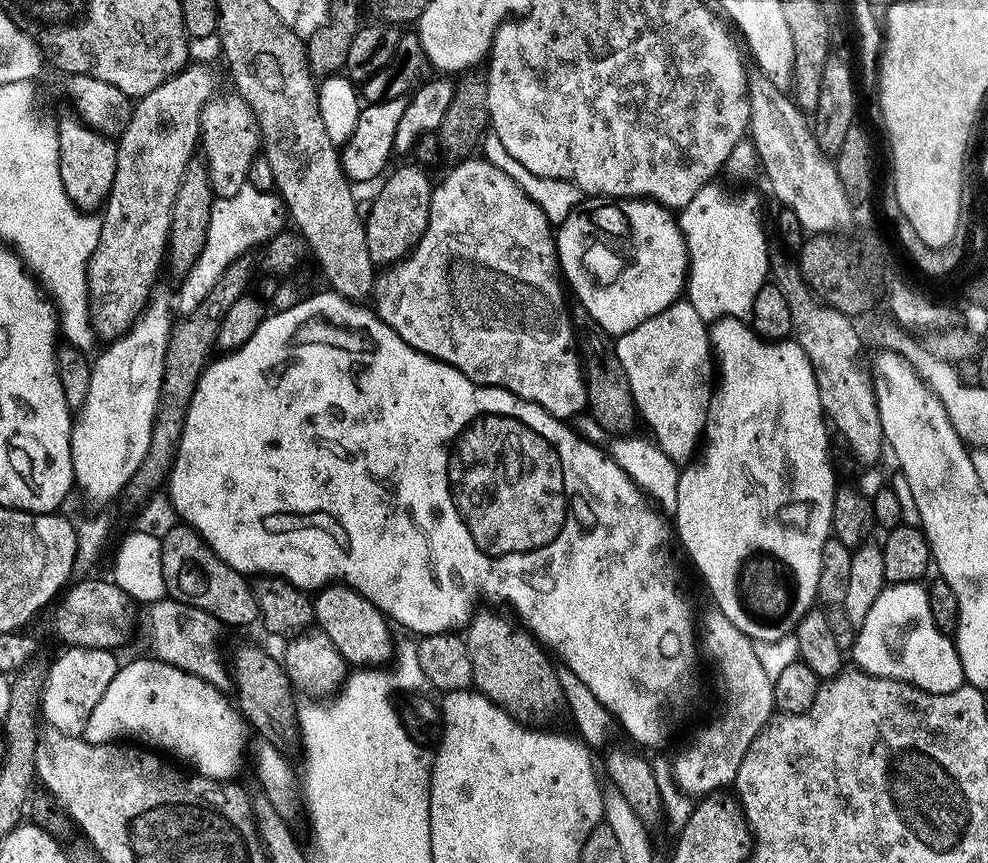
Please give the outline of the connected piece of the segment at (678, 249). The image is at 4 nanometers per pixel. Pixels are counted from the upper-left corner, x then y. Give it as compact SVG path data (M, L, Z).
M608 198L597 208L570 213L555 229L556 258L571 295L580 299L593 325L615 338L681 299L688 279L688 247L680 225L664 205L647 198Z

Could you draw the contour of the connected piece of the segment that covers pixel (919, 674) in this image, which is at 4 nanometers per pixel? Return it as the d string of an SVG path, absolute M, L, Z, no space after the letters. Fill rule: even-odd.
M923 583L888 584L880 591L870 614L866 614L863 623L858 626L860 632L850 648L850 656L856 659L855 667L871 676L881 676L886 680L900 680L903 684L913 684L923 692L930 694L951 694L965 687L964 671L960 655L956 653L955 643L943 636L934 622L934 614L930 614L928 588Z

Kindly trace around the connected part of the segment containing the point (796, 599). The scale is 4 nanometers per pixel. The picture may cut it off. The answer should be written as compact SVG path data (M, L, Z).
M740 318L715 321L711 325L710 335L714 360L718 365L718 383L715 385L712 405L708 411L706 443L702 448L704 460L697 459L695 463L688 466L693 466L693 468L685 467L680 473L674 532L678 540L684 543L684 548L688 551L693 566L700 571L701 578L708 583L708 588L712 591L713 598L716 599L715 607L719 612L726 614L726 618L730 618L730 622L734 622L734 626L738 626L738 630L742 630L742 634L749 636L752 641L759 642L761 645L762 643L776 644L779 640L786 639L787 636L789 639L795 633L804 615L813 611L818 600L818 578L822 574L822 550L832 536L832 511L838 487L836 472L832 469L832 456L828 453L829 425L826 423L824 408L820 404L818 382L814 378L810 358L806 350L802 350L802 346L796 343L795 339L789 338L775 342L761 340L759 334L752 331L751 327Z

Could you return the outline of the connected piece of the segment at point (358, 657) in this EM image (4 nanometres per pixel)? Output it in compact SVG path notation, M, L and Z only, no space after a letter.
M342 583L328 584L315 593L312 610L314 624L319 631L324 632L334 642L338 654L342 654L345 665L348 666L384 666L393 659L392 632L390 621L383 612L371 604L358 590Z

